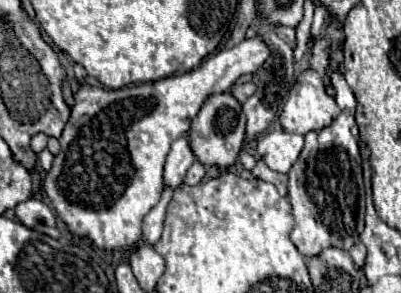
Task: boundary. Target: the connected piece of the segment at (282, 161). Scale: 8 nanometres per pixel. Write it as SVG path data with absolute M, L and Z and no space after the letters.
M276 126L258 140L258 154L268 164L268 168L286 174L290 166L296 162L298 154L302 152L302 146L304 146L302 134L286 132Z

